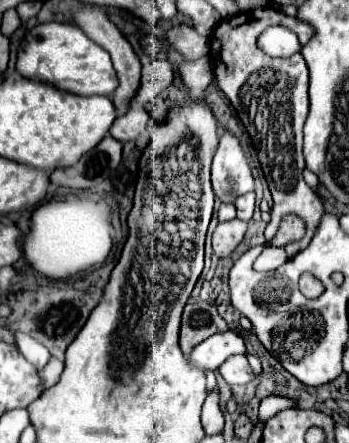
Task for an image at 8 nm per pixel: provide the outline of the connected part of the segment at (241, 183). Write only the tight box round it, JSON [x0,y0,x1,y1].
[211,131,253,203]

